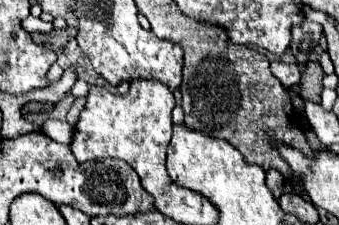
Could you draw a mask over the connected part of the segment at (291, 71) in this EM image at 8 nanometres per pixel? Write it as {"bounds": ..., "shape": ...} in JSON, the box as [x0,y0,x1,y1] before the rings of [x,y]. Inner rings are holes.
{"bounds":[271,60,301,88],"shape":[[[281,60],[271,62],[271,72],[273,72],[273,76],[275,76],[285,88],[291,88],[291,86],[299,84],[299,78],[301,78],[301,72],[299,72],[299,66],[297,66],[297,64],[285,64],[285,62],[281,62]]]}

